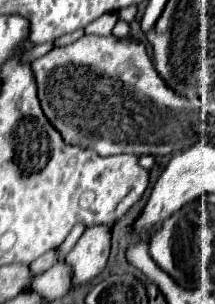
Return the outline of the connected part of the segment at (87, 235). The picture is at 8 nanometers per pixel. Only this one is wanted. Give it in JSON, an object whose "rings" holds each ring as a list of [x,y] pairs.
{"rings":[[[86,228],[76,246],[66,256],[72,268],[72,288],[80,288],[94,280],[106,266],[110,252],[110,228]]]}

